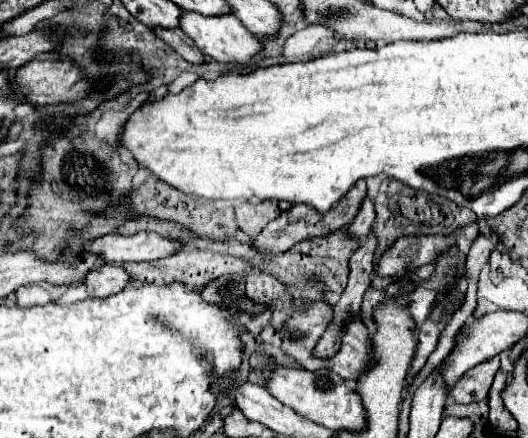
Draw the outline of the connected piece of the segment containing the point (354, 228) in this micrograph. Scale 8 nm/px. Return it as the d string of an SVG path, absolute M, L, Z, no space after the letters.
M369 199L363 201L361 205L361 211L357 213L355 221L349 225L349 237L355 237L355 239L365 239L371 225L373 225L373 219L375 219L375 209L373 209L373 203Z

